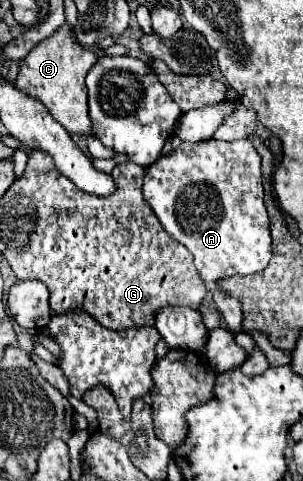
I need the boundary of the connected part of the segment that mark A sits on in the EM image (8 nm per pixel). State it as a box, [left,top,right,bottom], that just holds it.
[143,139,273,283]

